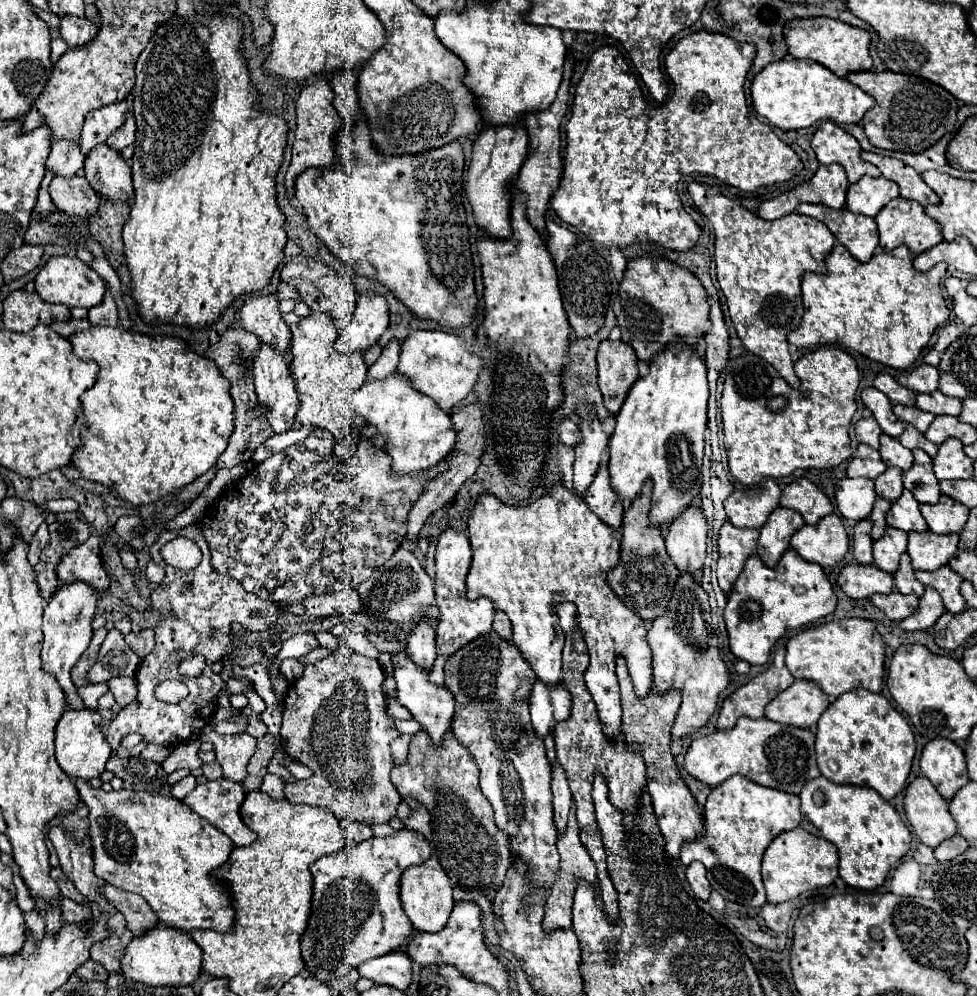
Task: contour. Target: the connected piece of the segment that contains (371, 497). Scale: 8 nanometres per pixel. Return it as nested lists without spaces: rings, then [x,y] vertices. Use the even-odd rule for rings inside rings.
[[[315,428],[307,440],[273,454],[221,492],[201,518],[215,572],[239,580],[247,592],[265,600],[297,602],[311,592],[323,594],[325,590],[343,590],[347,586],[357,588],[375,568],[393,556],[407,536],[407,514],[411,506],[419,500],[427,482],[449,470],[449,462],[443,460],[427,470],[395,476],[387,446],[377,448],[367,438],[359,442],[349,462],[341,462],[333,446],[335,438],[327,430]]]

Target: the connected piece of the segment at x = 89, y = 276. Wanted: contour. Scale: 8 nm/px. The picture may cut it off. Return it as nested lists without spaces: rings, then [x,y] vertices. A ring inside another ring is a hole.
[[[55,256],[51,258],[35,276],[35,292],[45,300],[53,304],[65,304],[69,308],[81,306],[81,308],[91,308],[97,306],[103,300],[105,294],[105,282],[103,278],[89,268],[85,262],[79,258],[69,258],[69,256]]]

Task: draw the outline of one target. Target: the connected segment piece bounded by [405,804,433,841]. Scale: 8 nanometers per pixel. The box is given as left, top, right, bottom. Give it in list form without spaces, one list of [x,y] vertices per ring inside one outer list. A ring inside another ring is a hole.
[[[421,804],[411,810],[411,816],[405,820],[405,826],[409,830],[422,833],[427,840],[431,841],[433,831],[431,828],[430,814]]]

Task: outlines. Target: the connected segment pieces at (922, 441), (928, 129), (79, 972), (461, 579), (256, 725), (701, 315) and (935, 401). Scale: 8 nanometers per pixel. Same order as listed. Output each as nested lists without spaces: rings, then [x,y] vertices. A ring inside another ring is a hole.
[[[911,424],[905,426],[905,432],[899,436],[899,442],[901,442],[905,448],[909,448],[909,450],[921,448],[921,450],[925,450],[931,458],[937,454],[937,446],[935,446],[933,442],[929,442],[929,440],[927,440],[919,430],[915,430]]]
[[[891,70],[885,72],[857,72],[847,78],[869,96],[875,98],[877,106],[863,116],[863,128],[869,142],[883,150],[897,152],[923,152],[939,142],[947,132],[955,130],[959,100],[939,88],[937,84],[927,82],[919,76],[895,74]]]
[[[87,960],[87,962],[83,962],[77,970],[75,970],[75,976],[79,976],[79,978],[83,978],[83,980],[107,980],[107,972],[105,972],[105,968],[99,964],[99,962],[95,962],[95,960]]]
[[[447,528],[441,532],[435,552],[435,600],[439,608],[439,622],[437,622],[437,654],[451,656],[461,646],[465,646],[469,640],[483,636],[491,630],[495,608],[489,598],[477,598],[467,600],[465,596],[465,576],[471,564],[471,548],[469,540],[463,532],[457,532],[453,528]]]
[[[247,716],[247,734],[251,734],[253,738],[260,738],[267,733],[267,727],[265,724],[261,722],[261,720],[257,720],[257,718],[251,718],[251,722],[249,722],[249,718],[251,716]]]
[[[637,256],[631,258],[623,280],[619,284],[621,314],[617,316],[621,328],[621,340],[631,344],[637,358],[649,362],[669,342],[683,340],[691,346],[699,344],[699,338],[709,328],[709,302],[703,284],[687,268],[673,264],[663,256]]]
[[[939,390],[929,392],[929,394],[917,394],[917,404],[919,410],[927,410],[935,416],[939,414],[949,414],[949,416],[959,416],[961,414],[961,400],[959,398],[949,398],[941,394]]]

